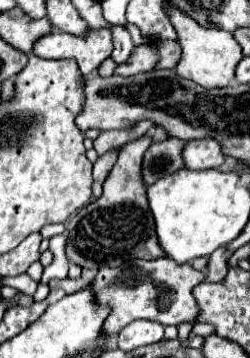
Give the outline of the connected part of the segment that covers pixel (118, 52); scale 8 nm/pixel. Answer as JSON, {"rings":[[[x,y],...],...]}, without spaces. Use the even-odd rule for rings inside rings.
{"rings":[[[115,25],[115,27],[111,27],[111,33],[113,33],[113,45],[115,45],[111,57],[113,57],[113,61],[117,65],[121,65],[121,63],[125,63],[129,59],[129,55],[131,55],[131,51],[133,51],[135,45],[133,45],[127,29]]]}

